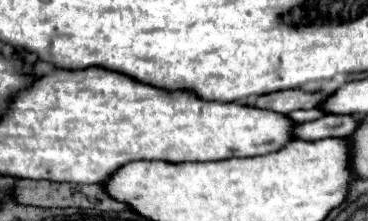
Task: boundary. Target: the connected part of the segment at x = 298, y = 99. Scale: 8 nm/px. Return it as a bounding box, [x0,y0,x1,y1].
[252,90,326,114]

